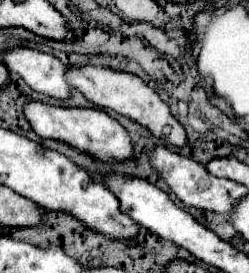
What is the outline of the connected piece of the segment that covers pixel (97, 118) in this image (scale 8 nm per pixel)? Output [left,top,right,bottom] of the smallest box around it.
[25,101,135,161]

